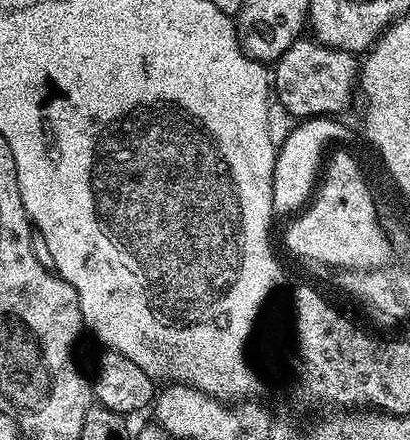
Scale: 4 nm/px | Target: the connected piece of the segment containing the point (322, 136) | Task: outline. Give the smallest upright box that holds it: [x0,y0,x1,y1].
[272,117,349,217]

